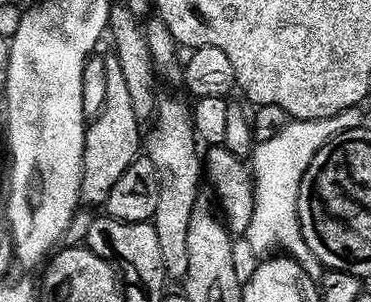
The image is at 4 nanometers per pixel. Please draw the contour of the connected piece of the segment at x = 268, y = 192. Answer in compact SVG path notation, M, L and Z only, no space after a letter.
M344 113L332 119L319 121L291 120L290 124L284 127L284 131L276 135L276 139L268 139L268 143L255 148L252 154L254 210L252 223L244 234L244 240L252 243L252 251L256 251L259 259L285 255L293 257L299 263L314 261L312 249L308 247L304 231L298 222L300 183L304 183L304 175L308 167L312 167L312 159L316 159L316 155L329 141L344 132L343 126L347 124L346 120L348 117Z

